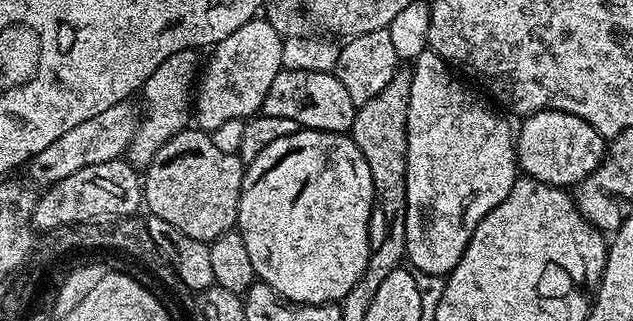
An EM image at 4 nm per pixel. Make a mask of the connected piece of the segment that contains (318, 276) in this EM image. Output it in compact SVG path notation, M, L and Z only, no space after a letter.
M301 129L290 133L290 137L278 137L278 141L274 141L270 145L266 145L266 149L262 149L262 153L258 153L258 157L254 157L254 161L247 164L244 169L244 180L242 181L242 193L240 194L240 208L238 209L238 217L236 218L236 227L240 232L242 241L246 241L246 250L250 253L250 261L254 265L254 273L259 282L270 285L282 297L292 299L295 303L339 303L346 297L346 293L350 293L350 289L354 289L354 285L358 285L358 281L362 277L362 273L368 264L368 256L370 254L370 242L368 243L368 226L372 223L372 211L374 215L374 204L376 203L376 190L374 189L374 181L370 177L370 165L366 165L366 157L362 157L362 149L358 149L358 145L347 134L339 131L309 131Z

